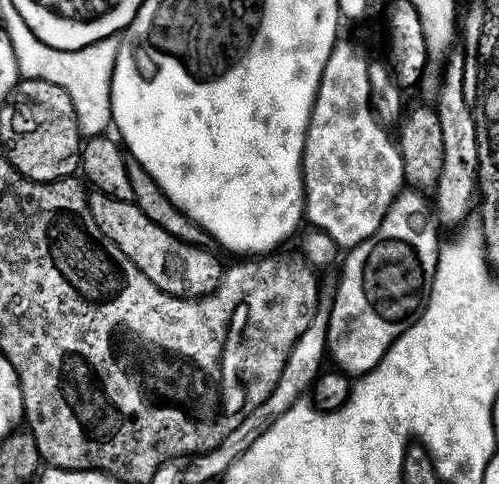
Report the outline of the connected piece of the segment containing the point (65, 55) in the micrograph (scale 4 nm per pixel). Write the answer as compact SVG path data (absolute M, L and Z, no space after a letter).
M37 34L17 36L16 39L18 61L21 63L21 74L28 79L43 79L52 85L60 85L68 97L72 97L72 105L78 114L78 127L83 136L102 137L111 130L114 121L114 70L118 64L118 54L122 48L122 39L115 37L105 39L91 47L85 47L79 51L57 51L48 45L44 45L38 39Z

